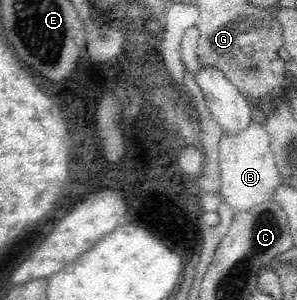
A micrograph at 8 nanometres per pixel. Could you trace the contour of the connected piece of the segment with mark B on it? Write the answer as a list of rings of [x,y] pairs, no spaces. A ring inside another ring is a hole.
[[[253,119],[249,124],[238,133],[229,134],[222,130],[218,144],[218,167],[220,170],[220,194],[223,200],[227,201],[235,211],[241,209],[247,210],[260,202],[272,198],[274,188],[280,184],[280,176],[277,172],[274,154],[271,150],[271,141],[269,133],[266,131],[266,125]]]

